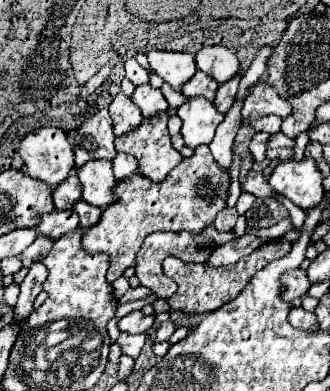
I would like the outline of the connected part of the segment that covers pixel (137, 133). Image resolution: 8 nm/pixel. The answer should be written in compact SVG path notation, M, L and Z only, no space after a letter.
M165 112L157 114L157 118L143 120L143 124L115 140L117 152L127 152L137 158L139 174L145 174L151 182L161 182L169 170L173 170L183 158L171 146L171 138L167 132L169 116Z

